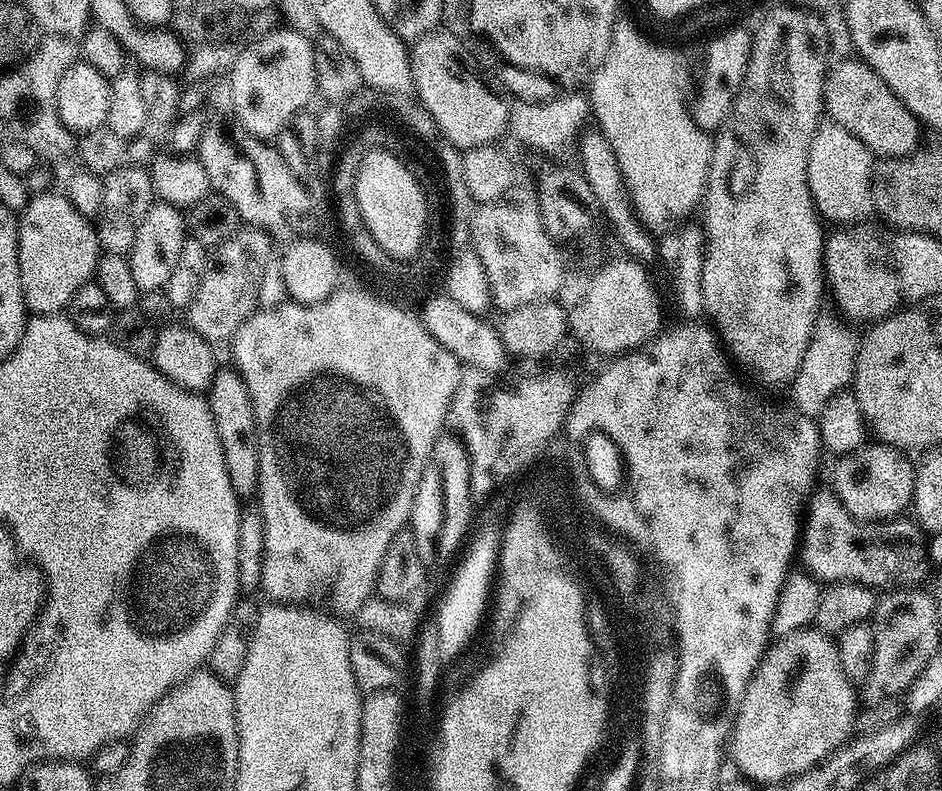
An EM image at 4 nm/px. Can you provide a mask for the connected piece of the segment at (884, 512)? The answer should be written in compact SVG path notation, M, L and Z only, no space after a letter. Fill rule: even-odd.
M872 442L856 452L841 455L835 462L832 484L837 498L851 516L861 522L888 522L899 517L903 508L912 503L912 491L916 481L913 461L908 461L903 451L891 444Z

